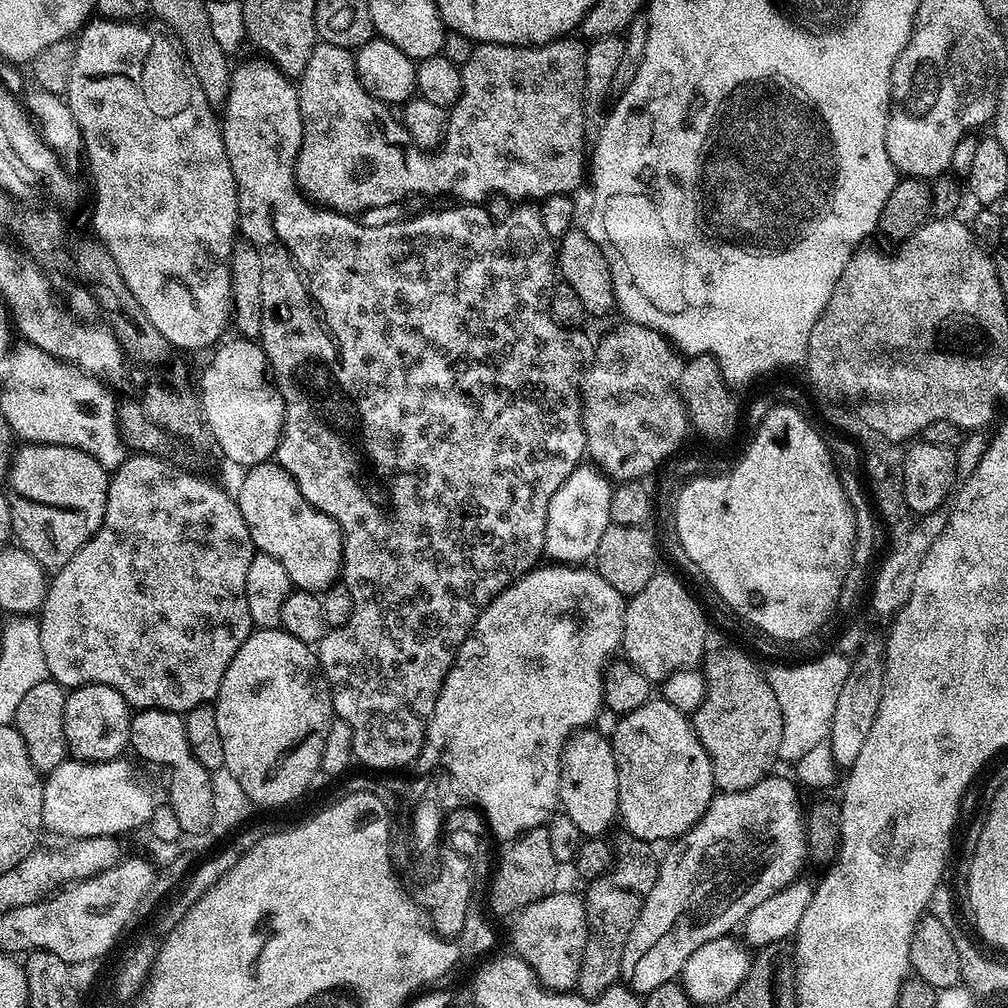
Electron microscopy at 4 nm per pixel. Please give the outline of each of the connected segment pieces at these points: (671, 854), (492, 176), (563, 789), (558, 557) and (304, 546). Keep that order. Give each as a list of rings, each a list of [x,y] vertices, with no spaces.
[[[769,774],[765,776],[763,780],[760,780],[750,790],[720,792],[713,796],[706,815],[685,836],[680,836],[677,840],[673,840],[667,845],[668,853],[665,854],[664,860],[661,859],[659,861],[660,873],[658,878],[654,882],[652,889],[643,897],[636,925],[634,930],[630,930],[630,938],[626,942],[626,950],[622,954],[620,980],[631,991],[637,994],[647,994],[666,982],[676,980],[683,973],[686,960],[698,950],[698,946],[706,946],[706,942],[710,942],[719,936],[727,936],[733,930],[739,929],[743,925],[745,918],[750,914],[750,910],[754,910],[754,906],[762,906],[762,902],[766,902],[766,898],[770,898],[770,894],[778,894],[778,890],[782,890],[791,880],[795,880],[801,875],[800,863],[803,862],[804,858],[806,859],[805,817],[802,815],[802,808],[800,810],[799,806],[796,805],[797,785],[791,779],[788,781],[786,777],[776,775]]]
[[[561,38],[552,40],[548,44],[539,46],[521,46],[518,44],[485,44],[477,43],[470,54],[470,62],[462,65],[462,94],[458,102],[453,104],[448,114],[448,131],[444,133],[446,152],[437,148],[440,158],[431,154],[426,158],[426,163],[416,166],[416,180],[412,182],[418,186],[421,197],[436,196],[439,192],[449,192],[457,196],[460,202],[484,202],[491,192],[501,192],[504,196],[513,196],[516,202],[543,202],[549,196],[562,196],[575,193],[575,188],[586,180],[586,148],[584,152],[584,116],[586,117],[586,93],[584,91],[584,53],[579,39]]]
[[[584,730],[579,734],[573,735],[572,739],[568,741],[564,746],[564,759],[560,762],[560,802],[559,807],[562,809],[563,815],[570,818],[570,822],[574,822],[574,826],[578,826],[581,837],[584,838],[600,838],[605,834],[604,831],[611,826],[612,823],[617,823],[618,813],[620,810],[620,794],[618,790],[619,778],[618,778],[618,766],[616,765],[616,759],[614,758],[614,750],[612,749],[611,739],[607,735],[599,736],[598,733],[592,732],[596,730]]]
[[[581,466],[558,486],[554,498],[550,498],[550,510],[546,518],[546,542],[544,543],[544,556],[549,561],[580,566],[591,561],[598,550],[598,542],[602,542],[602,534],[606,534],[608,525],[612,523],[610,518],[610,498],[614,487],[613,481],[600,468],[596,466]]]
[[[278,462],[254,464],[247,469],[240,489],[235,489],[236,505],[242,510],[242,518],[250,530],[250,538],[257,552],[270,554],[270,558],[278,558],[282,562],[286,574],[297,589],[306,592],[323,593],[325,588],[332,587],[342,576],[344,562],[344,535],[340,533],[338,522],[326,514],[322,514],[298,490],[291,474]]]

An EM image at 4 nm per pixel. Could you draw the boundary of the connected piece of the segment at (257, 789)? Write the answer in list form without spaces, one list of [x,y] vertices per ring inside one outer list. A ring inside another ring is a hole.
[[[256,628],[242,642],[234,654],[230,666],[226,666],[226,678],[214,701],[218,718],[218,734],[222,738],[224,767],[238,778],[242,790],[246,790],[253,805],[265,804],[276,808],[296,800],[308,788],[308,783],[320,772],[322,746],[326,746],[326,734],[334,719],[332,690],[320,668],[315,651],[309,645],[298,642],[283,628]]]

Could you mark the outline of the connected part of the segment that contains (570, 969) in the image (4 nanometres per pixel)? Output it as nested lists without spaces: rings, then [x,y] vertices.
[[[554,890],[515,913],[511,951],[530,965],[545,988],[567,993],[575,989],[578,970],[582,970],[582,954],[588,941],[588,910],[581,897],[579,900],[572,892],[560,891]]]

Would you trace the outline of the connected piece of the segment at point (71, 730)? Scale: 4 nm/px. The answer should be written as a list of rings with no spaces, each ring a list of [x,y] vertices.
[[[84,684],[71,689],[66,695],[66,742],[68,751],[75,759],[99,762],[114,760],[125,755],[124,747],[129,747],[130,726],[133,713],[128,703],[118,694],[116,688],[105,684]]]

